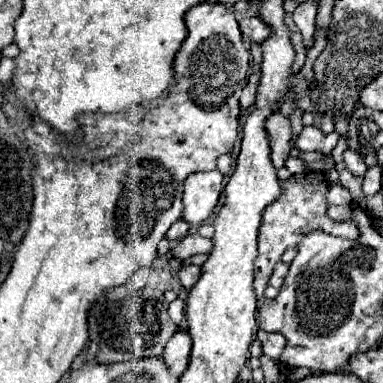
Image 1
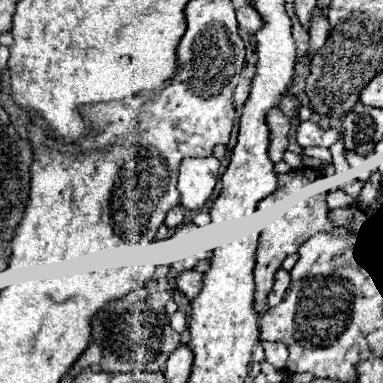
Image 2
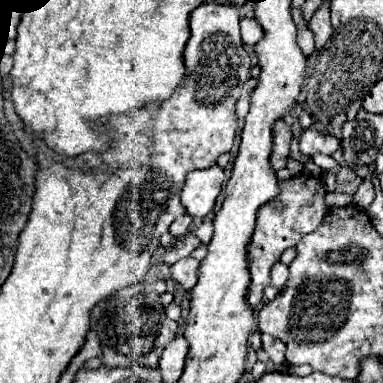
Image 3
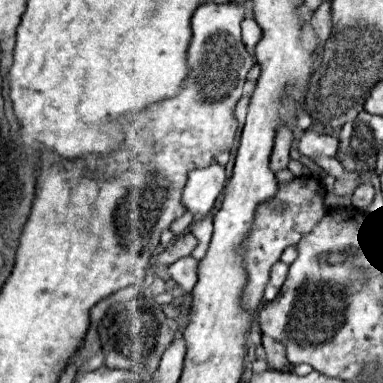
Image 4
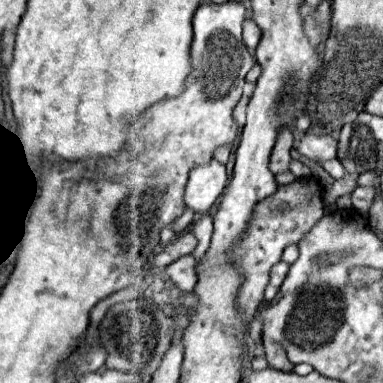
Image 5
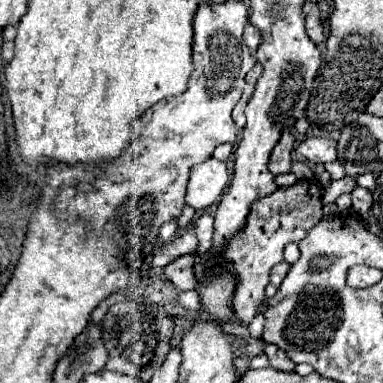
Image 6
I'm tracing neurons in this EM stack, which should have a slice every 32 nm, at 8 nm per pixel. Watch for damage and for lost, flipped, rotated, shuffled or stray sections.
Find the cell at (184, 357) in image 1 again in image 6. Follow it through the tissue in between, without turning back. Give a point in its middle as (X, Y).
(165, 378)

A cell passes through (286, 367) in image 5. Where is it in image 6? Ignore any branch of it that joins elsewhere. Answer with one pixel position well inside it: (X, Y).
(277, 359)

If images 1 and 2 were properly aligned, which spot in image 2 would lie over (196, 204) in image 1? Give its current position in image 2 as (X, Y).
(192, 192)

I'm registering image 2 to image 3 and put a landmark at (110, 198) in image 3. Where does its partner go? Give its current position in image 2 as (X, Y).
(106, 184)

